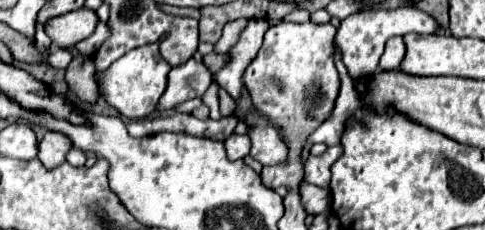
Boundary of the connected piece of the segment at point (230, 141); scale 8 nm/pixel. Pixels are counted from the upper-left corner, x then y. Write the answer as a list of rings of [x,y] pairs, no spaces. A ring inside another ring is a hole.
[[[231,134],[225,142],[225,152],[227,152],[227,158],[229,160],[239,160],[239,158],[245,158],[249,154],[249,148],[251,148],[251,142],[249,138],[243,134],[243,136],[237,136],[237,134]]]

